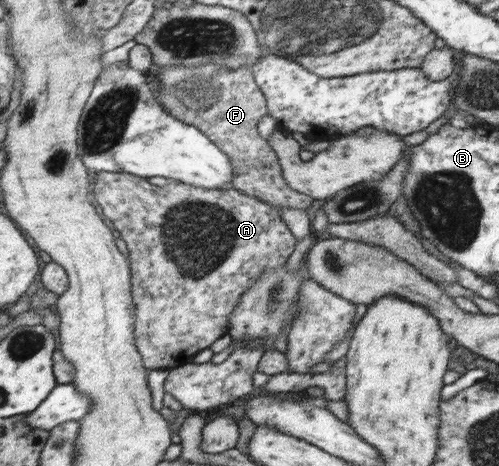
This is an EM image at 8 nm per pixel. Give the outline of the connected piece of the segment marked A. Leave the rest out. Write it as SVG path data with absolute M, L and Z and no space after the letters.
M97 172L94 174L96 183L94 185L94 193L92 198L99 203L101 214L110 222L111 226L121 231L123 239L127 241L131 251L139 251L139 253L131 253L131 267L133 267L133 299L137 303L136 317L136 341L139 350L142 352L144 364L149 370L152 369L172 369L183 367L185 364L193 363L194 355L201 355L201 351L210 348L220 337L227 335L230 329L230 317L236 307L240 305L241 298L254 285L261 276L269 270L275 270L281 266L285 266L289 255L295 251L298 239L288 228L287 222L274 206L267 204L263 200L259 200L254 196L241 193L235 189L227 190L207 190L200 187L193 187L183 182L173 182L166 186L159 187L151 185L147 178L141 178L132 174L115 174L113 172Z

